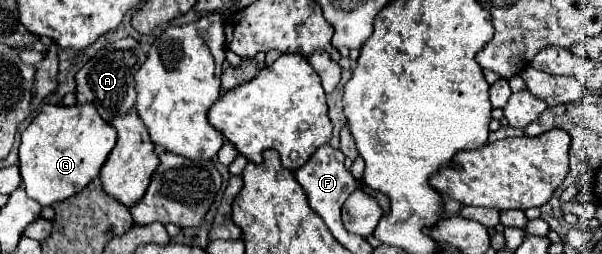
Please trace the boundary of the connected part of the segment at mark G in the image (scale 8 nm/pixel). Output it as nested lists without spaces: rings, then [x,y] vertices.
[[[44,105],[22,131],[20,175],[28,197],[40,205],[52,205],[76,195],[98,177],[114,145],[116,131],[96,113],[94,105]]]

